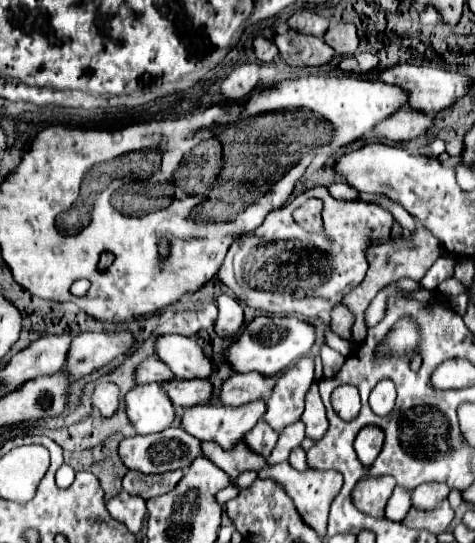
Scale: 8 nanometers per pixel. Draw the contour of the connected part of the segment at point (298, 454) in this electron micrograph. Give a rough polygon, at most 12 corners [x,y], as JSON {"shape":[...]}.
{"shape":[[302,447],[290,453],[288,463],[298,471],[306,467],[306,453]]}

